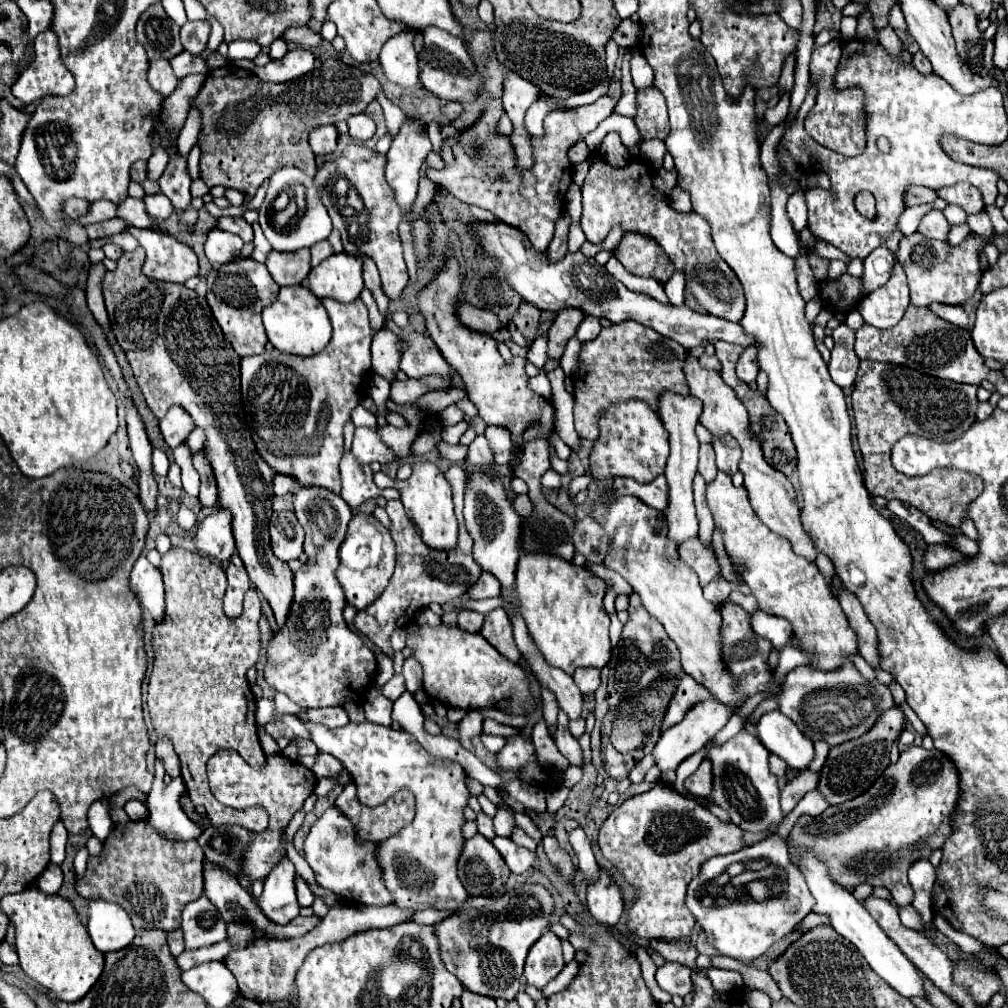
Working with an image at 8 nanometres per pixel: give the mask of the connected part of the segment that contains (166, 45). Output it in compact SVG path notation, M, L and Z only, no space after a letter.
M160 4L150 6L146 14L140 16L138 26L136 26L136 36L138 42L146 48L148 60L158 60L158 58L174 58L180 54L184 48L180 44L178 36L180 28L168 18L164 8Z

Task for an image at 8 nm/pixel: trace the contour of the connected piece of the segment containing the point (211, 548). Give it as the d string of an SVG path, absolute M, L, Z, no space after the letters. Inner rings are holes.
M216 510L198 524L196 548L200 554L216 560L228 560L234 554L236 542L232 534L232 514L228 514L228 510Z

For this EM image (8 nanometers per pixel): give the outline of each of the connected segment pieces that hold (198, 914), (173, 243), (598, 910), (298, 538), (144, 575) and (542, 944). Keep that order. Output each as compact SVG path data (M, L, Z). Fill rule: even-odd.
M202 894L198 900L186 904L182 912L182 930L186 950L196 950L226 940L226 924L222 914Z
M128 226L128 232L146 250L142 270L148 278L184 284L188 278L198 276L198 258L190 246L160 230L140 230Z
M600 868L600 878L588 886L588 912L600 924L614 926L624 910L624 898L620 886L610 878L610 874Z
M282 510L274 512L270 518L270 544L276 558L288 562L302 554L304 530L296 520L294 512Z
M140 556L130 576L130 588L140 600L140 606L148 610L156 622L164 620L164 582L160 570L154 568L146 556Z
M546 930L528 952L524 966L526 982L534 984L536 988L544 988L552 978L560 974L562 968L564 968L564 958L560 948L560 938L550 930Z

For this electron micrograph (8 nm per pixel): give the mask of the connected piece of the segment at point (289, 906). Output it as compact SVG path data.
M282 858L264 880L264 892L258 898L260 910L276 924L288 924L298 916L298 900L294 888L296 870L288 858Z

